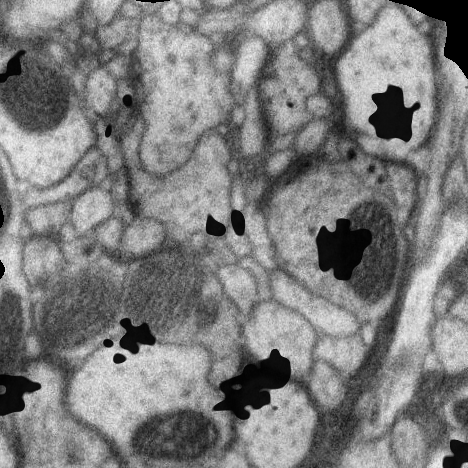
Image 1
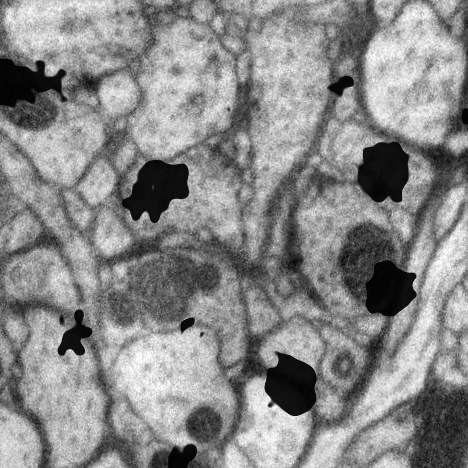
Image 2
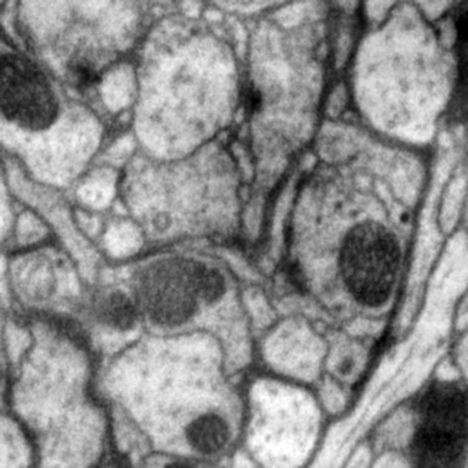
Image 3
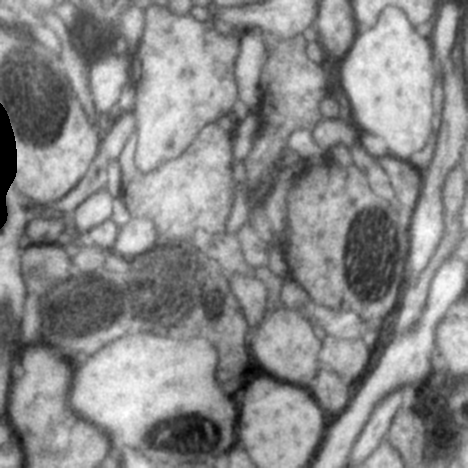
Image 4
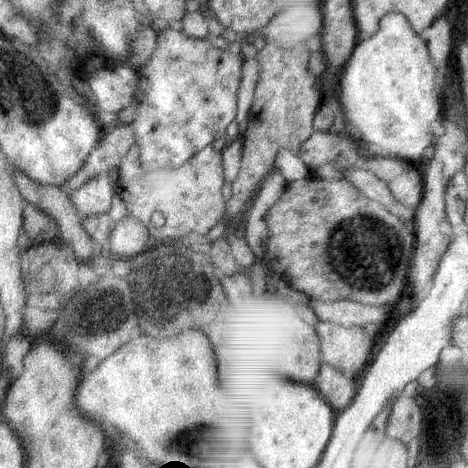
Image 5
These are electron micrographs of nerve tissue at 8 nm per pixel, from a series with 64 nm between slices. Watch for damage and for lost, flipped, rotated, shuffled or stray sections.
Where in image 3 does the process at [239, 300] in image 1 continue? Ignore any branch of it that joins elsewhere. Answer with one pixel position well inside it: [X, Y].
[255, 301]

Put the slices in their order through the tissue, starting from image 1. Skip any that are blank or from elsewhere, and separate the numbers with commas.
1, 4, 5, 3, 2

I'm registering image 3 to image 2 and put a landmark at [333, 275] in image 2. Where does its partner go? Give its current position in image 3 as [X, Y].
[332, 279]

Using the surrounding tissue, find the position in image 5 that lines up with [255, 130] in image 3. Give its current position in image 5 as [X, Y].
[248, 142]

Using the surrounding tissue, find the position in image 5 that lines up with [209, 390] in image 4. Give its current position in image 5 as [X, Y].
[209, 395]

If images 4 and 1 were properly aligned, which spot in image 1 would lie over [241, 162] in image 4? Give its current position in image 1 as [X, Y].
[238, 170]

